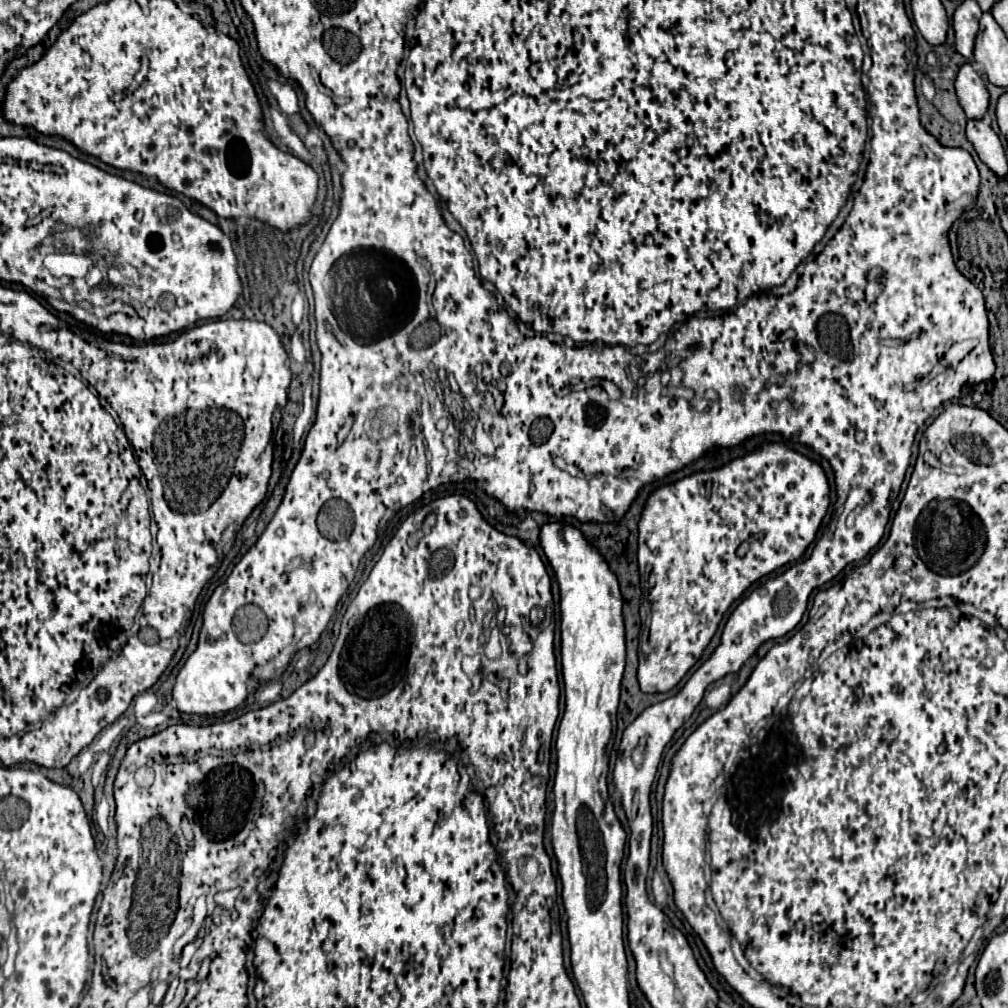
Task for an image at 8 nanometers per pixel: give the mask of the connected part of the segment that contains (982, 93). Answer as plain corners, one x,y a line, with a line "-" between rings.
970,62
962,64
956,74
956,94
968,118
982,118
986,114
988,90
986,90
984,80
972,68

